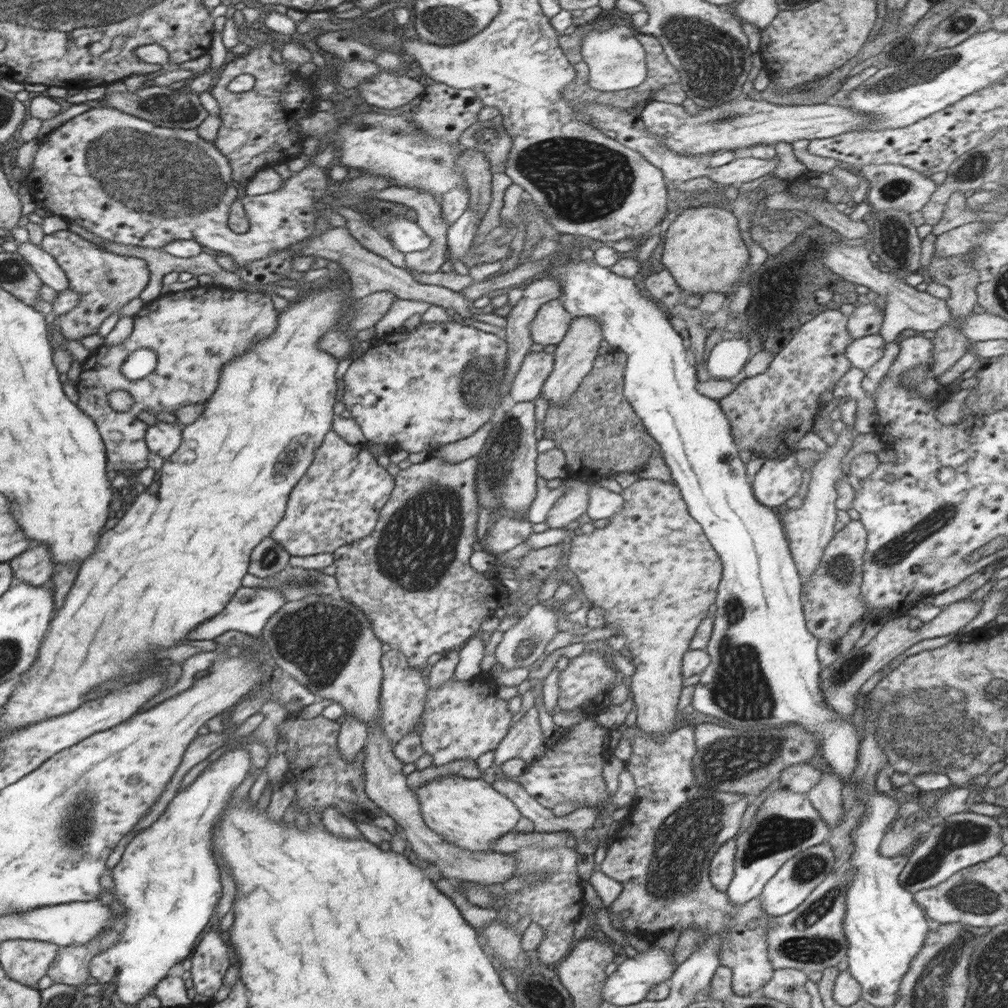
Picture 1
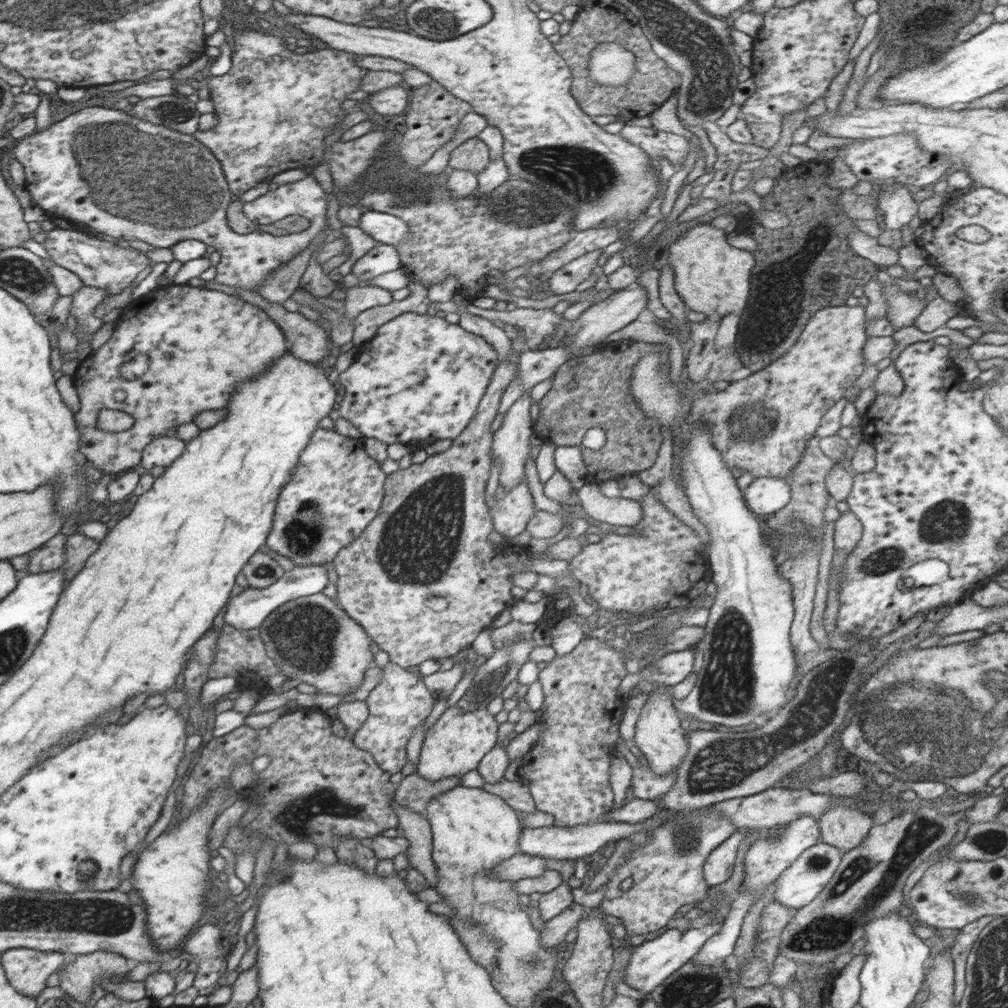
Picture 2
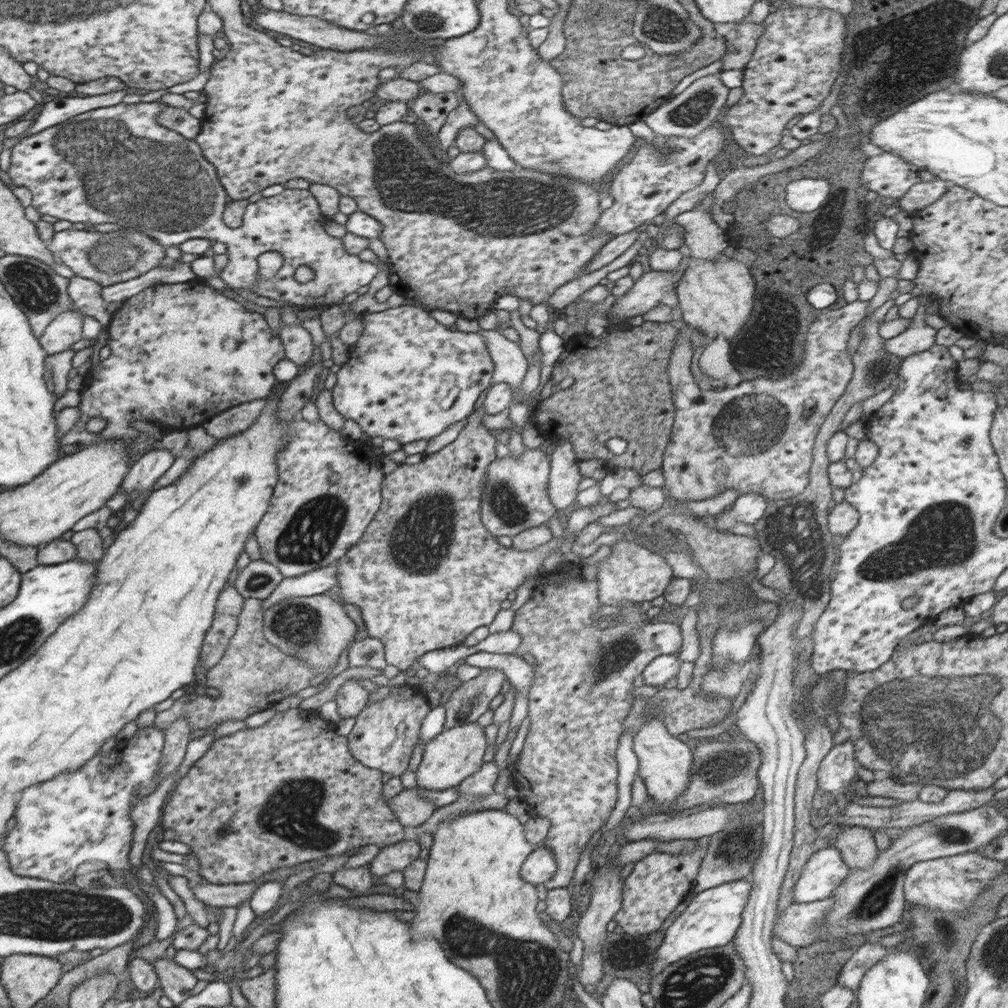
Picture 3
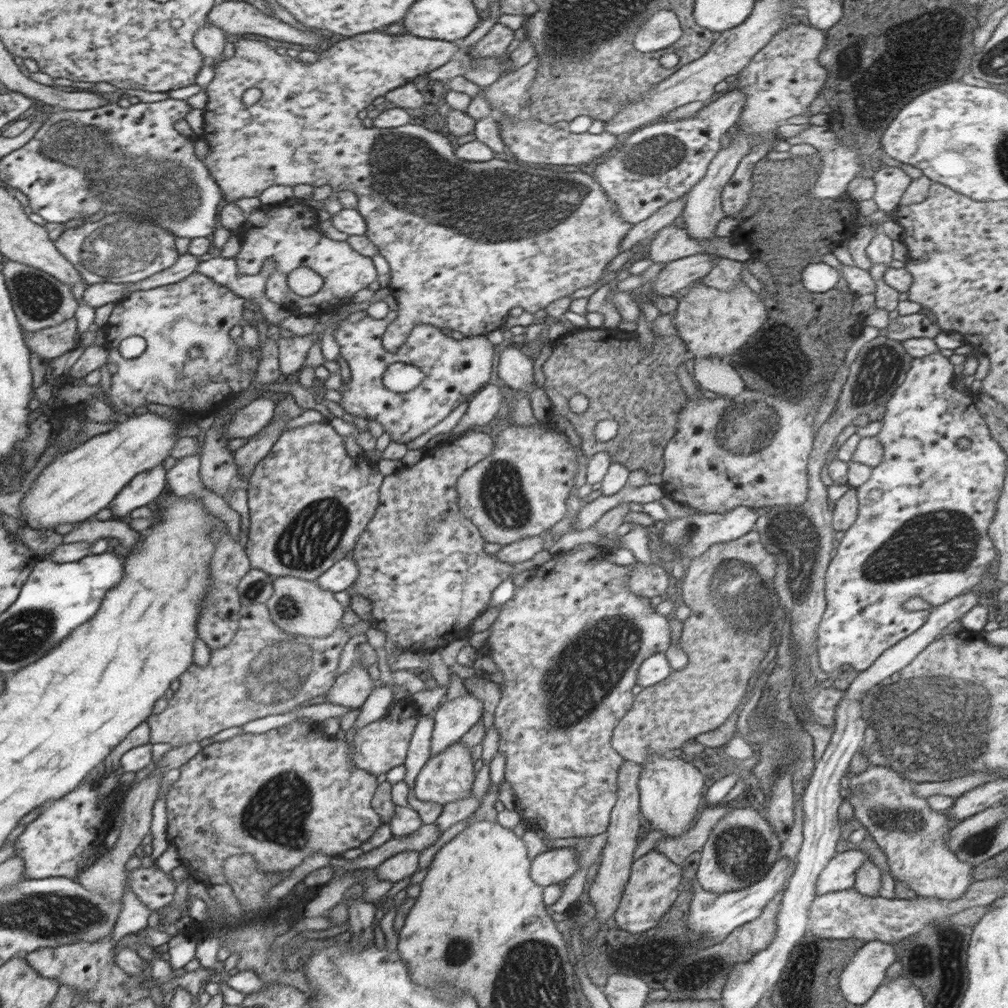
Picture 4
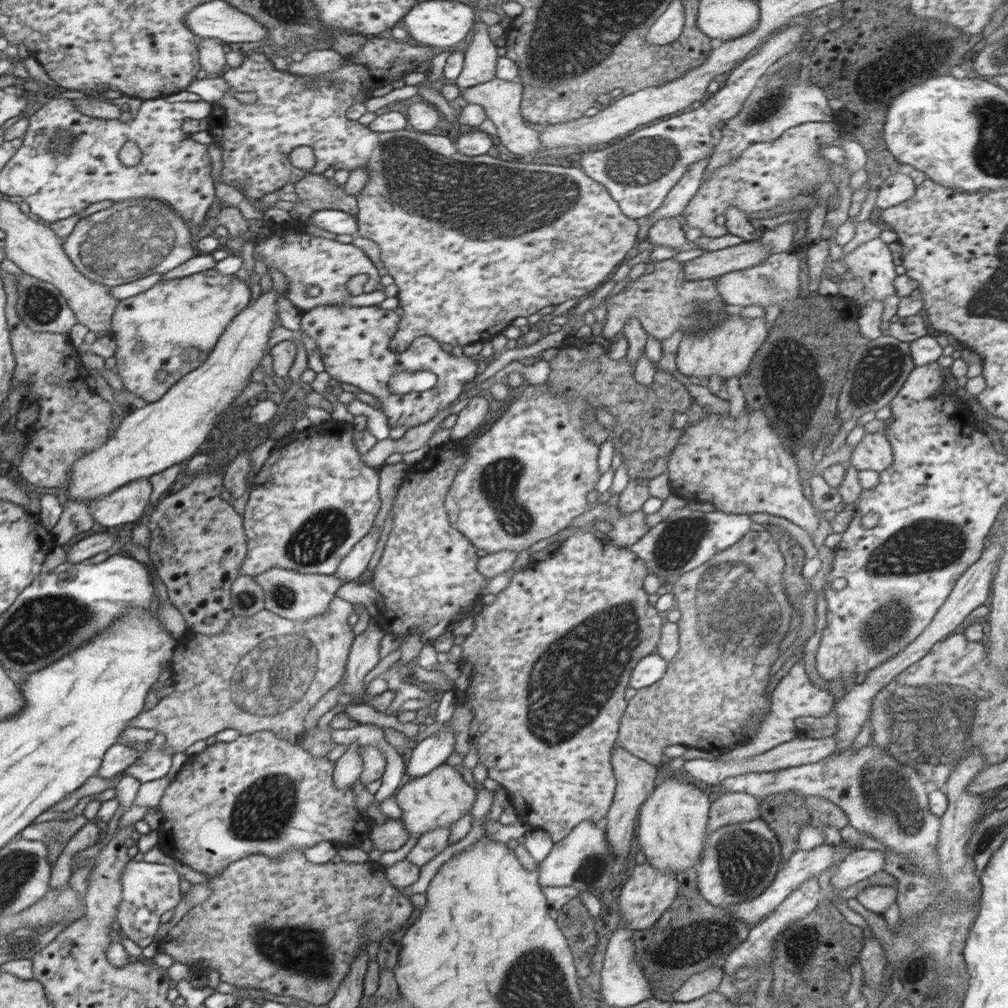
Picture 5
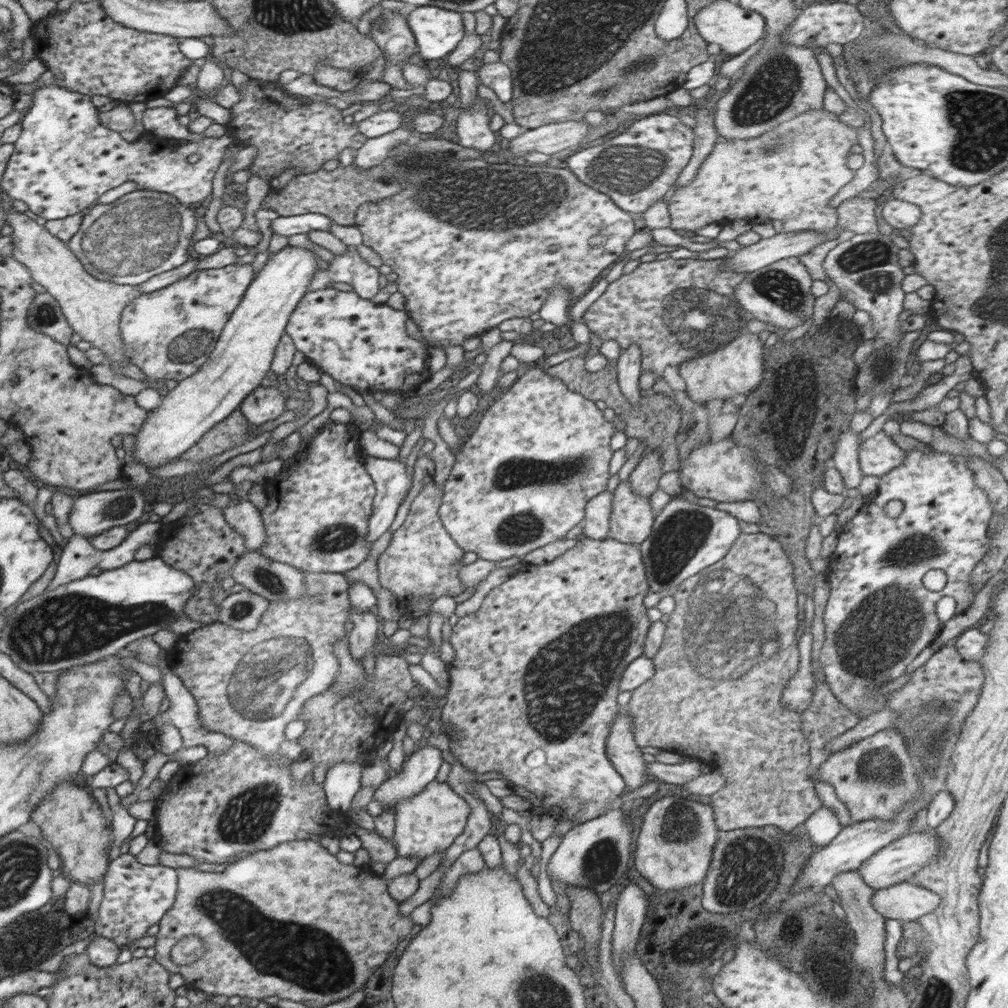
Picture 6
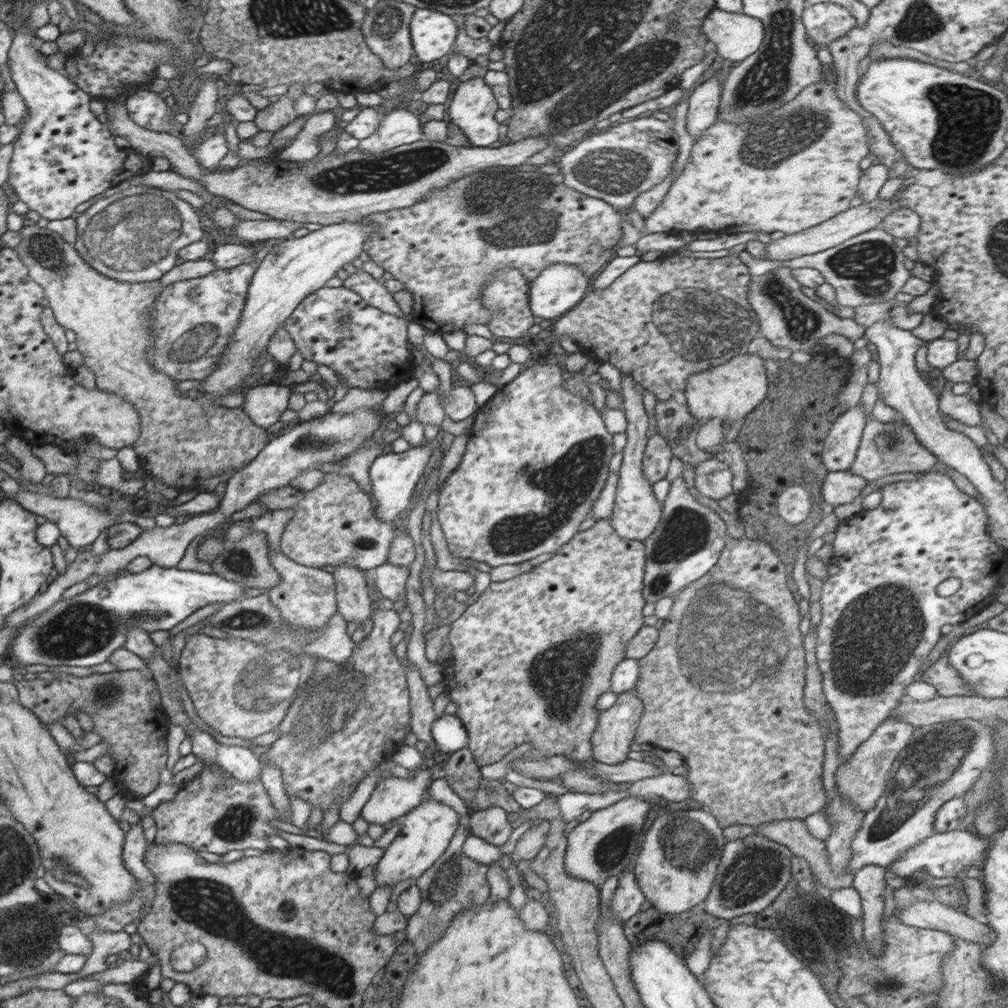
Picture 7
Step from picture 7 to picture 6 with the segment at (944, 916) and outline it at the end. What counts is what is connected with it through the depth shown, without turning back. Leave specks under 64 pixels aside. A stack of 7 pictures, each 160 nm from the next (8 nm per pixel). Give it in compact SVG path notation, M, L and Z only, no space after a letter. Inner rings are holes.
M902 882L876 890L871 903L886 919L914 921L938 908L941 896L918 885Z

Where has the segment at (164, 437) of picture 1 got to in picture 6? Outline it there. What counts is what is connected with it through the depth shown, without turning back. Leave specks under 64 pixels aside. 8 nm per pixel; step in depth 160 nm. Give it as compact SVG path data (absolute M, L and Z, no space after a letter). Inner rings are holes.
M135 488L86 493L85 495L74 497L74 504L69 512L69 524L71 524L74 529L74 535L94 538L98 534L109 530L109 528L112 528L113 526L126 525L128 522L132 522L133 520L140 518L140 516L144 514L144 504L146 504L146 502L144 501L141 491Z

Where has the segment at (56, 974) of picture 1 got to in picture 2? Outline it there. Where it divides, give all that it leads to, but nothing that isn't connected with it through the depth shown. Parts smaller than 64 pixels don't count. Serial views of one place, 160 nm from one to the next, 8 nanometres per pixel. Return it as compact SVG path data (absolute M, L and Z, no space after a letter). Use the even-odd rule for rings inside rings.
M96 951L68 957L60 988L78 1002L88 1002L94 994L94 986L102 976L125 976L131 969L131 961L117 952Z

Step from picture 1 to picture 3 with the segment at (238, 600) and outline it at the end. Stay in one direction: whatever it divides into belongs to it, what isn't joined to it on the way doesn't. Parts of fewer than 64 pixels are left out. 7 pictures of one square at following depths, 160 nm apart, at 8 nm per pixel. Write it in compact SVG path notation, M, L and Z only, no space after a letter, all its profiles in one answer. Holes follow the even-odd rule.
M335 563L306 574L302 573L302 576L283 578L271 595L263 600L263 609L270 608L276 601L280 602L282 599L319 595L338 584L339 572Z

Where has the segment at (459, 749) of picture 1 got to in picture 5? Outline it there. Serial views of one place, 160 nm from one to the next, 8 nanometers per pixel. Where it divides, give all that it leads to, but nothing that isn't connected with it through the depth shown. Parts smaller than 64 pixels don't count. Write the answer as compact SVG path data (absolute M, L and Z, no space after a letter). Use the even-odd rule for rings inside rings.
M444 763L438 769L400 785L396 791L396 801L402 809L401 820L410 837L419 838L429 830L452 826L462 816L471 812L477 797L476 789L470 787L456 769L457 767Z

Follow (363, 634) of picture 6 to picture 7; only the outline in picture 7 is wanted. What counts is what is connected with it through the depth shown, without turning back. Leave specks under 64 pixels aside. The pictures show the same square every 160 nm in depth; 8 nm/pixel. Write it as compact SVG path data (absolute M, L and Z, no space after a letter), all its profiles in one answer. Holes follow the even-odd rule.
M338 565L333 577L337 592L337 610L347 622L362 622L371 618L373 603L370 601L364 571L352 565Z

